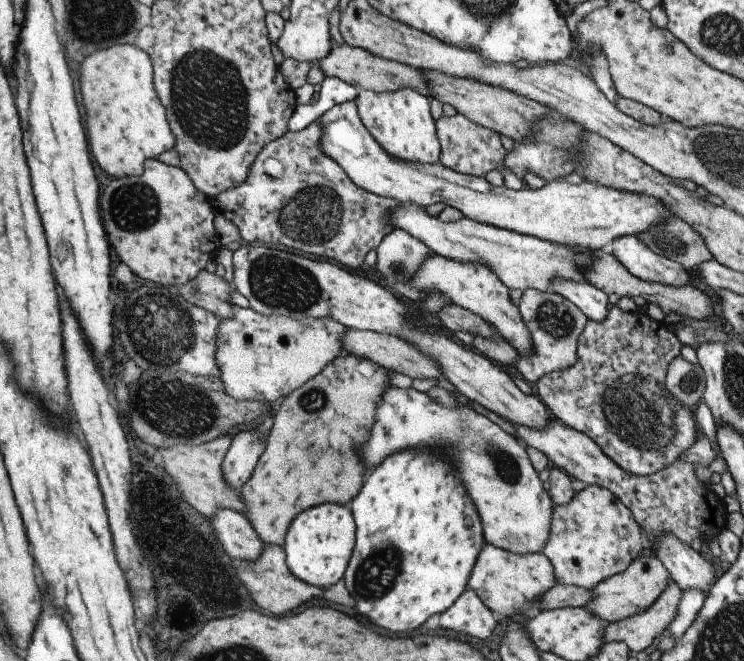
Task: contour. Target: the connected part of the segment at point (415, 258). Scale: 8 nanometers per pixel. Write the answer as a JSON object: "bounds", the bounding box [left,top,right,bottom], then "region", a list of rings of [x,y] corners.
{"bounds":[376,228,434,282],"region":[[[400,228],[392,230],[376,249],[376,268],[388,282],[410,282],[434,252]]]}

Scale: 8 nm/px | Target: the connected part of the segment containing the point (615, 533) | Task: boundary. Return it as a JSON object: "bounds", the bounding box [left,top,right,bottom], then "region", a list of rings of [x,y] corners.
{"bounds":[541,485,646,589],"region":[[[587,485],[584,490],[574,494],[570,504],[554,505],[550,536],[548,536],[548,542],[542,548],[541,553],[552,562],[554,576],[556,576],[558,583],[591,589],[598,586],[606,578],[622,574],[633,560],[640,556],[640,552],[646,551],[646,549],[646,538],[636,522],[632,510],[618,496],[612,494],[608,488]]]}

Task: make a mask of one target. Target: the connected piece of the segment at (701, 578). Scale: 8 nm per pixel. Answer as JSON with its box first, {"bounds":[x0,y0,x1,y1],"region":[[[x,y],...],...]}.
{"bounds":[652,532,716,595],"region":[[[664,532],[656,538],[656,550],[652,553],[664,564],[681,591],[699,589],[705,595],[712,590],[716,578],[714,563],[706,561],[691,546],[682,544],[674,534]]]}

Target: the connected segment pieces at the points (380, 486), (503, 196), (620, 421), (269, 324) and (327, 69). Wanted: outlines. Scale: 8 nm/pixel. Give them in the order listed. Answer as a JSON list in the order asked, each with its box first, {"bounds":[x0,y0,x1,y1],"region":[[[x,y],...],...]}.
[{"bounds":[346,450,486,634],"region":[[[398,450],[364,478],[360,494],[348,504],[356,524],[356,548],[346,570],[346,588],[358,598],[354,608],[374,626],[402,634],[416,630],[434,614],[450,608],[467,589],[476,558],[486,544],[474,502],[466,494],[454,464],[438,452]]]},{"bounds":[317,101,673,250],"region":[[[355,101],[330,107],[317,118],[317,122],[322,128],[320,150],[338,162],[356,186],[384,198],[421,207],[442,202],[480,224],[535,236],[551,243],[584,250],[608,249],[615,238],[637,236],[673,216],[660,200],[652,196],[638,196],[586,181],[573,184],[556,178],[539,189],[524,185],[520,190],[514,190],[504,185],[493,186],[485,178],[454,172],[442,163],[431,165],[396,160],[386,154],[382,145],[366,130]]]},{"bounds":[536,306,700,475],"region":[[[611,306],[604,322],[588,319],[584,332],[578,338],[578,360],[568,370],[546,373],[536,381],[536,394],[554,419],[589,436],[606,456],[610,456],[628,474],[651,475],[668,468],[678,461],[680,454],[694,446],[700,436],[695,411],[682,410],[678,402],[666,390],[666,375],[670,362],[681,356],[682,344],[676,334],[663,322],[646,313],[622,312]]]},{"bounds":[216,305,344,403],"region":[[[234,305],[232,316],[220,319],[216,336],[219,378],[230,396],[259,403],[276,402],[312,380],[342,353],[344,324],[332,318],[292,320],[284,315],[264,316],[252,307]]]},{"bounds":[318,42,432,98],"region":[[[335,42],[333,43],[334,46],[332,46],[330,54],[326,58],[318,60],[318,66],[324,72],[324,76],[340,78],[340,80],[347,82],[350,86],[354,86],[354,88],[359,90],[364,89],[381,93],[410,88],[414,92],[424,94],[426,98],[432,98],[430,90],[426,86],[426,78],[424,78],[424,71],[422,69],[414,68],[398,61],[380,58],[360,47],[353,47],[349,44],[338,46]]]}]

